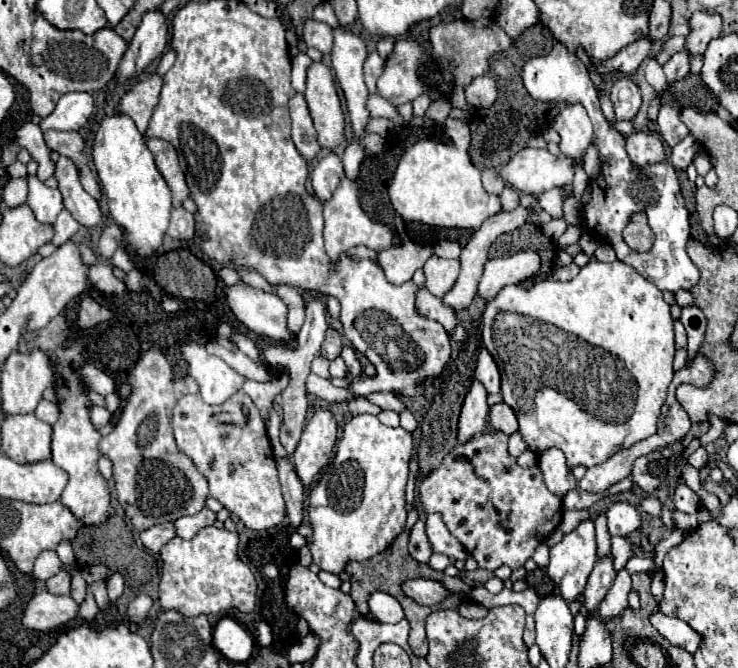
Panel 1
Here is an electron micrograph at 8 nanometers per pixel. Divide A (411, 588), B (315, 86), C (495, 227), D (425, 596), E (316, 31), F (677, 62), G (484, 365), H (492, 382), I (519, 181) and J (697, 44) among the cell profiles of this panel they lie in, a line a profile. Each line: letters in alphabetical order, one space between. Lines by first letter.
A D
B
C
E
F
G H
I
J

